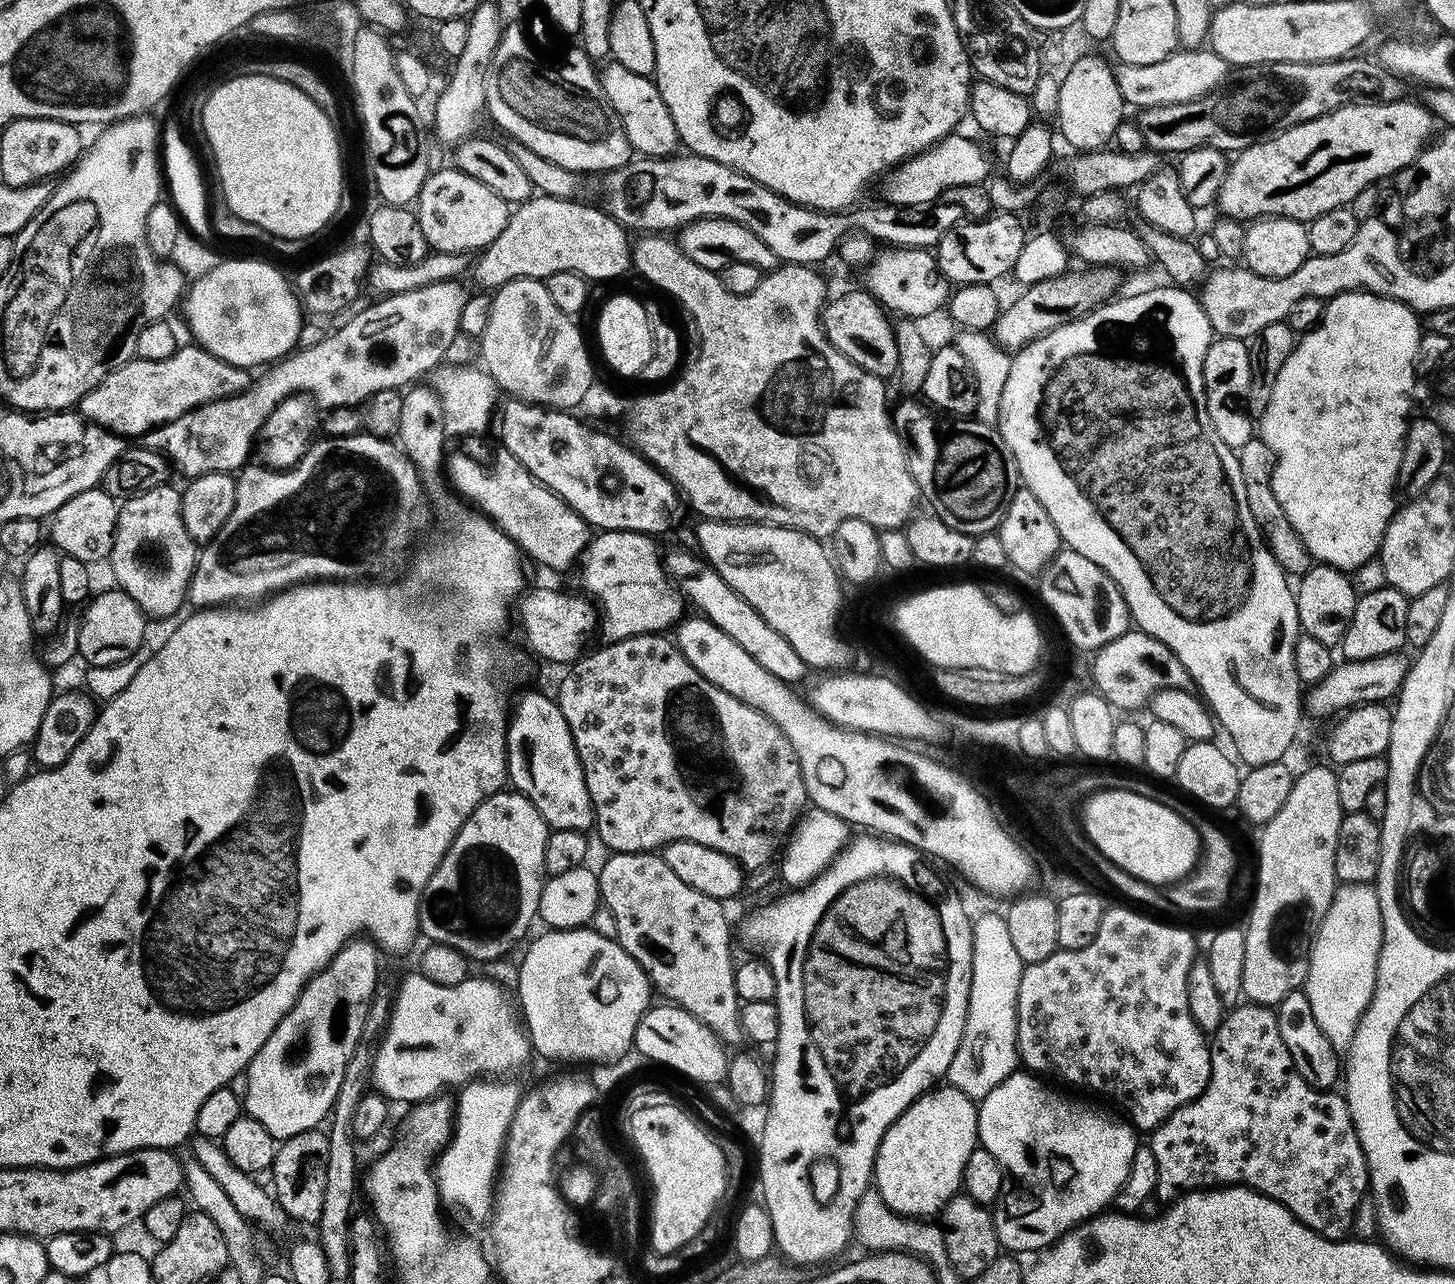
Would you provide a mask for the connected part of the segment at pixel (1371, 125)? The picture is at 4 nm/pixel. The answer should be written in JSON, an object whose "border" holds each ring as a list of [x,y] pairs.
{"border":[[[1407,98],[1383,102],[1353,102],[1341,104],[1333,112],[1294,124],[1276,136],[1257,140],[1246,150],[1235,153],[1222,182],[1218,208],[1229,220],[1251,222],[1265,216],[1285,216],[1291,220],[1307,222],[1334,210],[1351,205],[1362,190],[1373,187],[1383,176],[1407,169],[1416,161],[1422,149],[1433,139],[1434,117],[1423,103],[1415,104]]]}

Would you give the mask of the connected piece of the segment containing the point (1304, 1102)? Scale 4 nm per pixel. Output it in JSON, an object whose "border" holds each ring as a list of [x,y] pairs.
{"border":[[[1240,1002],[1236,1008],[1227,1013],[1224,1021],[1218,1026],[1218,1030],[1211,1037],[1212,1061],[1210,1062],[1210,1078],[1206,1090],[1186,1106],[1174,1110],[1165,1120],[1159,1124],[1150,1134],[1150,1146],[1154,1150],[1154,1158],[1158,1162],[1158,1186],[1155,1199],[1157,1201],[1171,1202],[1179,1200],[1185,1192],[1199,1192],[1210,1188],[1222,1188],[1225,1186],[1243,1186],[1253,1188],[1254,1191],[1268,1196],[1274,1202],[1286,1206],[1290,1214],[1297,1216],[1310,1230],[1314,1230],[1327,1240],[1345,1239],[1353,1231],[1356,1223],[1356,1210],[1360,1207],[1369,1191],[1368,1163],[1362,1154],[1362,1146],[1358,1142],[1358,1134],[1354,1130],[1354,1122],[1350,1118],[1348,1101],[1336,1090],[1321,1090],[1312,1088],[1296,1073],[1294,1062],[1282,1042],[1282,1034],[1278,1034],[1278,1022],[1275,1011],[1265,1004],[1249,1004]]]}

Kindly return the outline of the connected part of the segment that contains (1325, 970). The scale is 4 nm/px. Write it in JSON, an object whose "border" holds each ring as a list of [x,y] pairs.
{"border":[[[1340,884],[1322,918],[1308,956],[1308,977],[1302,991],[1310,998],[1310,1010],[1322,1026],[1333,1049],[1347,1049],[1354,1030],[1374,994],[1376,963],[1384,939],[1382,910],[1372,884]]]}

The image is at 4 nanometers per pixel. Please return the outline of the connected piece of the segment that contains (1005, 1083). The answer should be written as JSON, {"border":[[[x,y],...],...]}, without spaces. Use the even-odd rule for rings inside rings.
{"border":[[[1017,1070],[1007,1076],[998,1086],[994,1086],[994,1090],[990,1090],[990,1094],[986,1094],[983,1100],[979,1101],[976,1113],[976,1134],[979,1143],[986,1150],[990,1150],[990,1154],[994,1154],[994,1158],[998,1158],[998,1166],[1002,1166],[1005,1175],[1004,1190],[998,1201],[998,1207],[995,1209],[994,1219],[998,1242],[1001,1249],[1008,1254],[1036,1251],[1039,1253],[1041,1250],[1047,1250],[1070,1229],[1078,1227],[1079,1224],[1094,1216],[1101,1215],[1115,1201],[1122,1182],[1126,1182],[1126,1174],[1130,1174],[1130,1162],[1134,1162],[1134,1150],[1138,1147],[1138,1140],[1136,1140],[1138,1133],[1131,1123],[1125,1122],[1123,1119],[1115,1120],[1110,1113],[1103,1112],[1102,1109],[1095,1108],[1094,1105],[1087,1104],[1084,1100],[1071,1100],[1070,1097],[1063,1096],[1062,1093],[1055,1092],[1052,1088],[1047,1088],[1043,1083],[1047,1084],[1039,1075],[1027,1070]]]}

